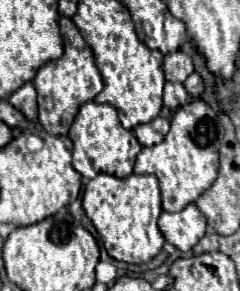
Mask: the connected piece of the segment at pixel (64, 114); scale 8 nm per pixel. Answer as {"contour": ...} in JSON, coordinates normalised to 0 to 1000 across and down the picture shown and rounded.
{"contour":[[[254,55],[246,96],[271,144],[263,192],[171,227],[138,268],[138,296],[154,309],[154,344],[163,344],[163,426],[179,433],[188,454],[229,460],[229,467],[279,460],[329,364],[388,344],[429,309],[429,268],[396,227],[388,179],[354,151],[321,89],[296,76],[296,62]]]}

